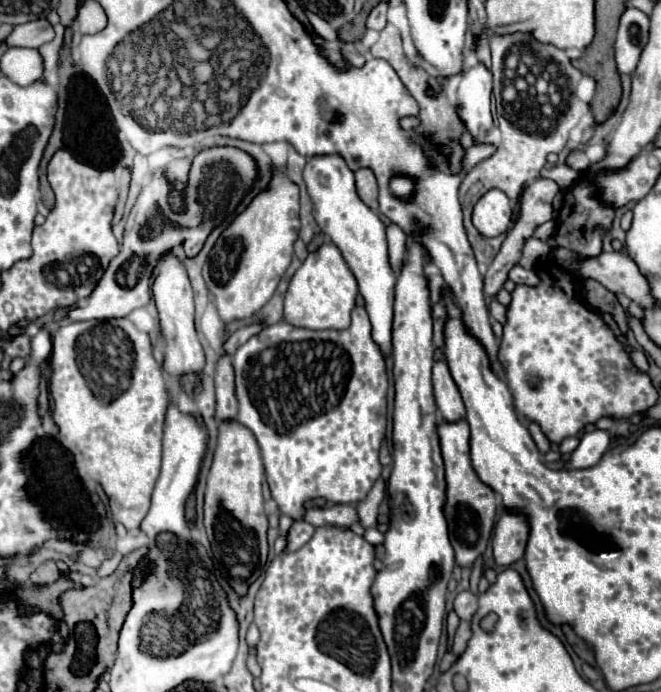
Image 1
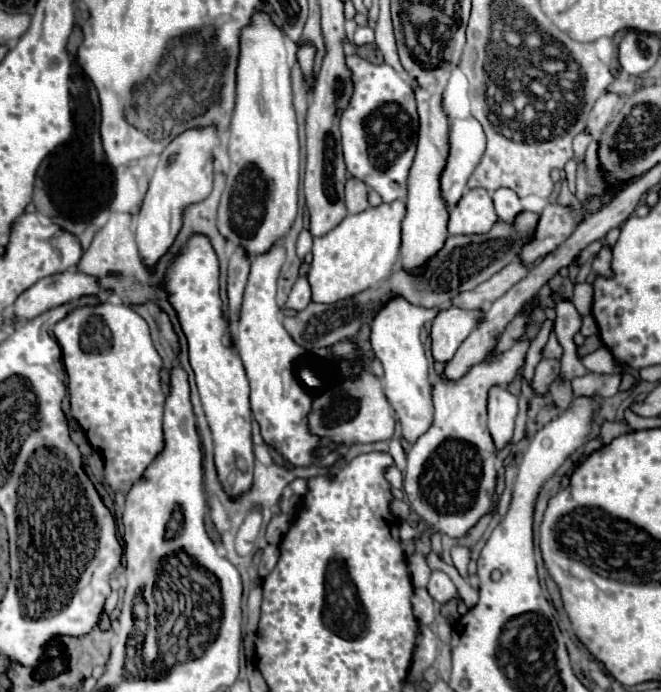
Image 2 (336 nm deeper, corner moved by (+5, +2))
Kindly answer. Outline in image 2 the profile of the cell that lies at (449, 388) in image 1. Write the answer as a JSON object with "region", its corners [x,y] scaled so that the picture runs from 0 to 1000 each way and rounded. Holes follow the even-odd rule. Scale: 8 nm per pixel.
{"region":[[[678,444],[660,455],[654,464],[654,516],[663,525],[675,525],[687,516],[693,499],[711,484],[711,478],[726,464],[729,449],[705,449]]]}

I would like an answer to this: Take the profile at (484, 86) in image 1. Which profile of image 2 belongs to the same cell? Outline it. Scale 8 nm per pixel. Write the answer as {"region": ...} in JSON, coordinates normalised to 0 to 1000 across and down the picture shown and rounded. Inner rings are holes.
{"region":[[[705,169],[705,172],[687,172],[681,178],[681,224],[678,224],[675,241],[672,241],[669,256],[666,256],[666,273],[669,273],[672,290],[678,293],[678,302],[684,296],[690,296],[696,290],[696,285],[702,282],[711,250],[720,244],[723,233],[729,230],[732,215],[735,215],[735,195],[729,192],[729,181],[723,172]]]}

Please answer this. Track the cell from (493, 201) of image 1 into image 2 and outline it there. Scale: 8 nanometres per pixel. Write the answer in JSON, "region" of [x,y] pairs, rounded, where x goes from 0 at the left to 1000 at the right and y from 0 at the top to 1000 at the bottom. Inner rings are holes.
{"region":[[[711,273],[693,296],[681,305],[678,337],[681,340],[717,340],[738,337],[753,319],[747,308],[744,285],[735,273]]]}

